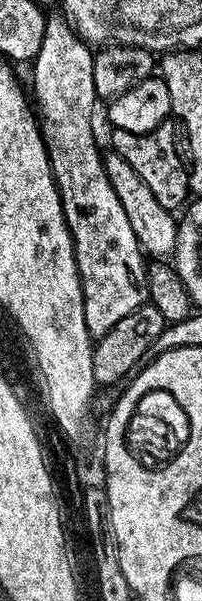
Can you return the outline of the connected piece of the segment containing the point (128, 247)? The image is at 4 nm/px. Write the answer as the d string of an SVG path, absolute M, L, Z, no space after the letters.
M50 16L45 23L45 34L39 43L39 55L33 58L31 68L33 68L33 93L32 100L35 102L36 112L39 114L39 124L41 134L45 140L45 146L49 152L49 162L51 163L51 171L53 178L57 183L57 190L61 196L63 203L63 215L65 222L69 228L69 234L73 240L73 254L75 255L75 263L77 270L81 276L81 290L85 296L85 318L87 319L87 327L89 328L89 336L96 339L107 335L107 331L111 331L111 327L115 327L115 323L119 323L119 319L123 319L123 315L131 315L131 311L135 311L140 305L146 304L148 298L148 271L147 257L143 252L135 231L131 231L131 222L127 219L127 211L123 211L123 203L119 203L119 195L115 195L115 187L111 187L111 179L107 179L107 171L105 170L105 162L103 160L102 150L97 150L97 141L93 138L93 104L99 101L97 92L95 91L95 71L93 70L94 50L88 41L84 41L73 28L72 24L64 16Z

